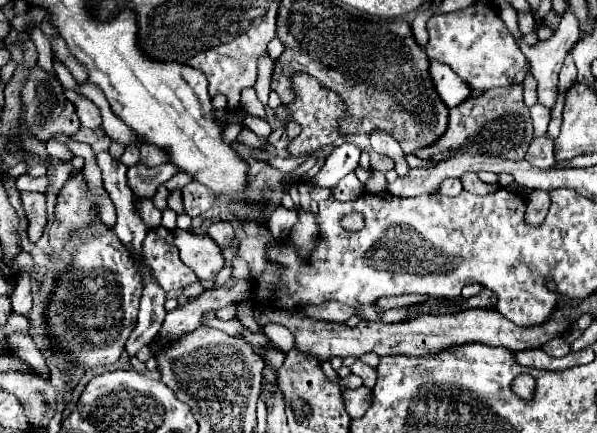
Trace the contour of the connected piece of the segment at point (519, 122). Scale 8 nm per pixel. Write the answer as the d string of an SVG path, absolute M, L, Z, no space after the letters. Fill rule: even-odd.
M513 85L513 89L491 89L491 93L469 97L461 105L453 107L449 111L449 125L443 137L439 137L425 149L419 149L415 155L419 159L429 159L439 153L451 153L451 155L471 155L471 157L485 155L485 157L521 161L531 141L533 141L533 127L529 119L529 109L523 105L523 87Z

